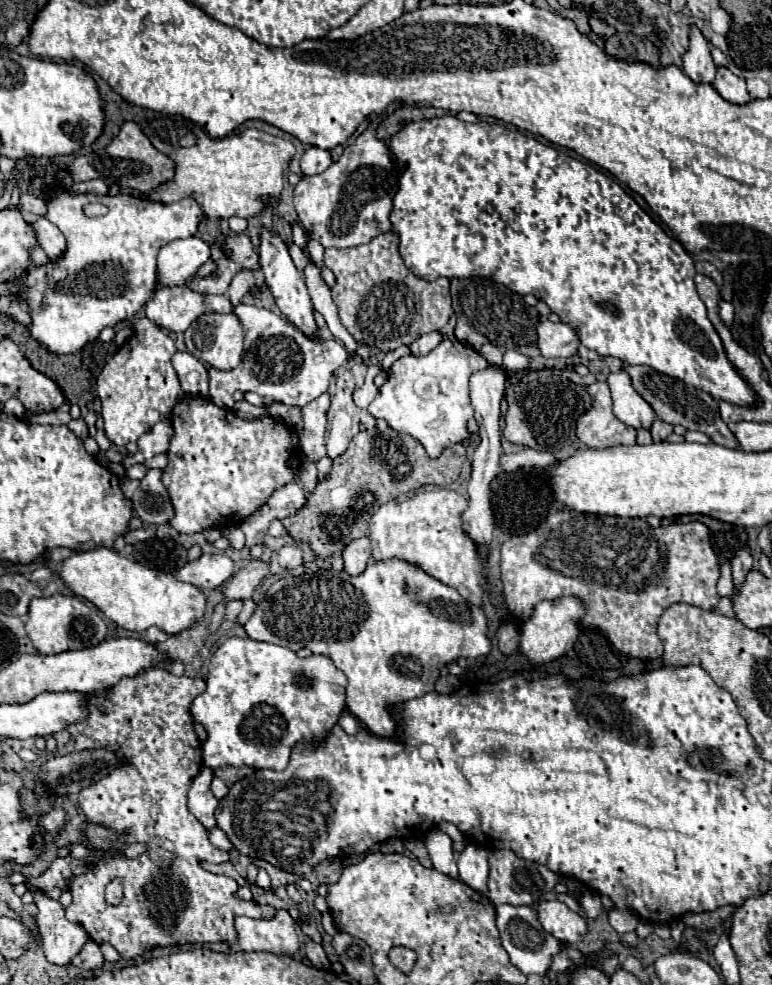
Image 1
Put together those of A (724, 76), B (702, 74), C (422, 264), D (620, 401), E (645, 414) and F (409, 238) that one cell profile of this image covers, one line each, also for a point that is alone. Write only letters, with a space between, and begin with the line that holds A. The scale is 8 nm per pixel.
A
B
C F
D E

